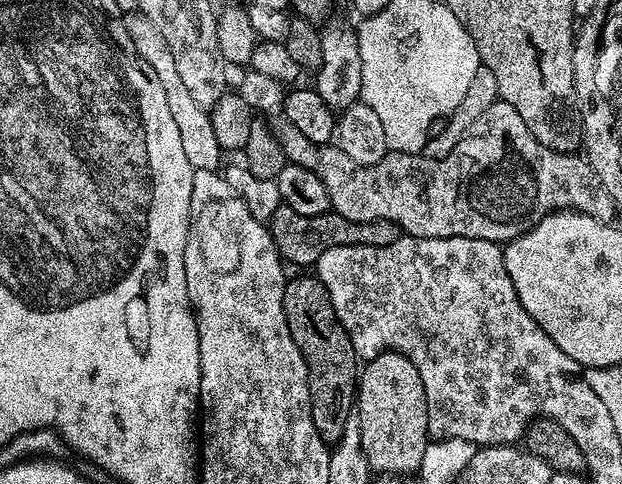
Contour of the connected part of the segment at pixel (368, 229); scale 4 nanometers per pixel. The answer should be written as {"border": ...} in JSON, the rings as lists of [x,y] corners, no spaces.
{"border":[[[281,204],[272,213],[269,220],[269,228],[271,237],[275,241],[275,246],[279,248],[279,255],[286,262],[292,261],[295,265],[314,266],[317,259],[321,259],[321,255],[325,255],[325,251],[329,251],[329,247],[343,247],[345,245],[388,245],[397,240],[401,235],[398,225],[392,221],[360,221],[355,222],[353,219],[345,219],[345,215],[328,211],[321,215],[297,215],[297,211],[293,211],[293,207]]]}

